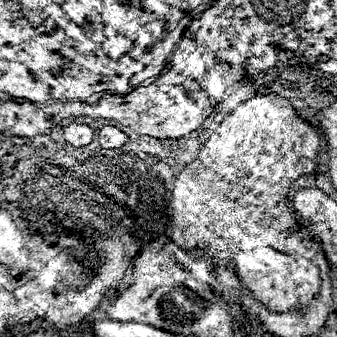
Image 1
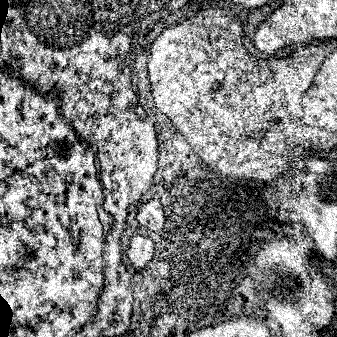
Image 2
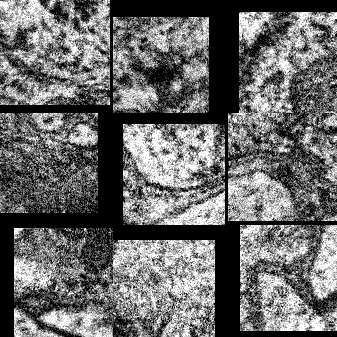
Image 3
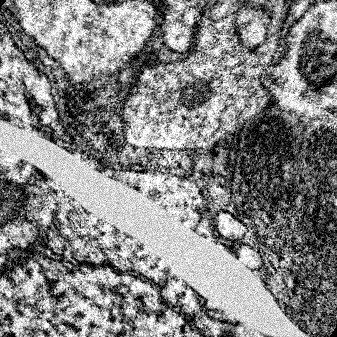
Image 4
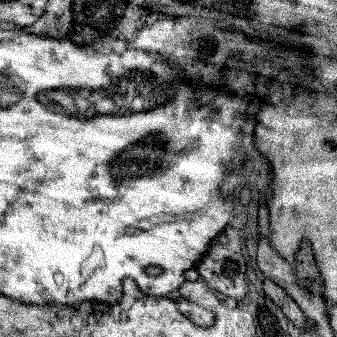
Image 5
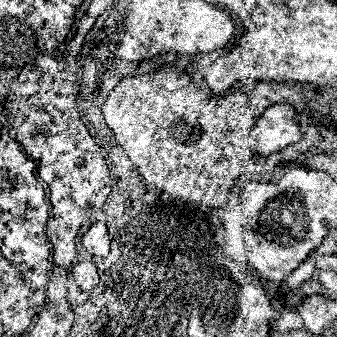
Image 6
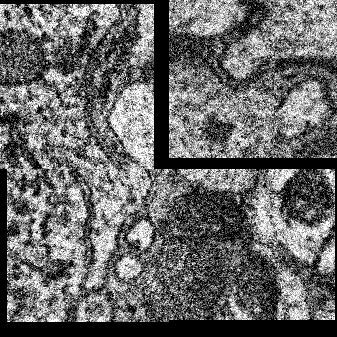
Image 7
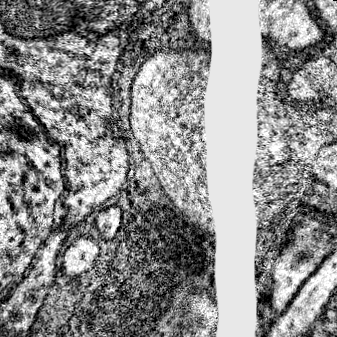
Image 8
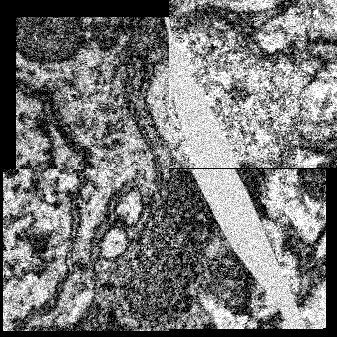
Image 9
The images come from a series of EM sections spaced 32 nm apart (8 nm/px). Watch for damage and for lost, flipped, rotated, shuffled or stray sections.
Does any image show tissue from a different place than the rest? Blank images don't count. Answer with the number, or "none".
5

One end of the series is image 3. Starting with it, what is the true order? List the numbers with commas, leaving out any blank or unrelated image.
3, 8, 2, 1, 9, 7, 6, 4

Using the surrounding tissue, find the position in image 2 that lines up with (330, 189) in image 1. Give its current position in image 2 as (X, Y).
(260, 13)

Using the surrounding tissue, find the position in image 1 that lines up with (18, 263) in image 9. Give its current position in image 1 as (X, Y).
(30, 55)

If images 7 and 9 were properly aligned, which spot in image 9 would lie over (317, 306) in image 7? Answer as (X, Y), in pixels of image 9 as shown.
(309, 281)

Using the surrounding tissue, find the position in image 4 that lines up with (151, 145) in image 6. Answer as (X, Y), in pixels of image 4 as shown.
(183, 125)

